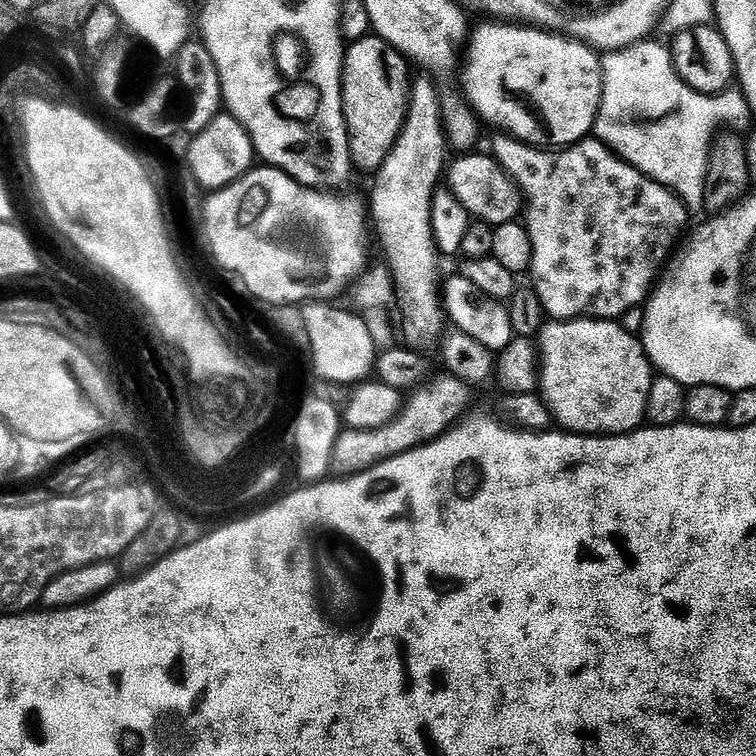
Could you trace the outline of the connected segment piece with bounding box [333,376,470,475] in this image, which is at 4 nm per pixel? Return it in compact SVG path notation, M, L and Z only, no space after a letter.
M445 376L432 388L418 388L405 401L399 416L386 427L377 428L374 432L358 431L356 429L343 429L336 440L333 452L333 465L342 474L355 475L364 472L375 464L392 456L408 452L412 448L420 447L423 443L435 440L444 435L460 419L460 414L470 402L470 390L463 379Z

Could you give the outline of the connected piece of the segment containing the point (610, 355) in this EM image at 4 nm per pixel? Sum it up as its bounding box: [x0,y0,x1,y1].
[538,318,654,436]

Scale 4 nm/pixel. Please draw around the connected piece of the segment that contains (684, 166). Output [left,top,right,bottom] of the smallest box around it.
[595,38,750,197]

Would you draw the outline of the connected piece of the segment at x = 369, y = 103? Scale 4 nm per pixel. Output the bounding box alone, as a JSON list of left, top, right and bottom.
[344,38,410,174]

